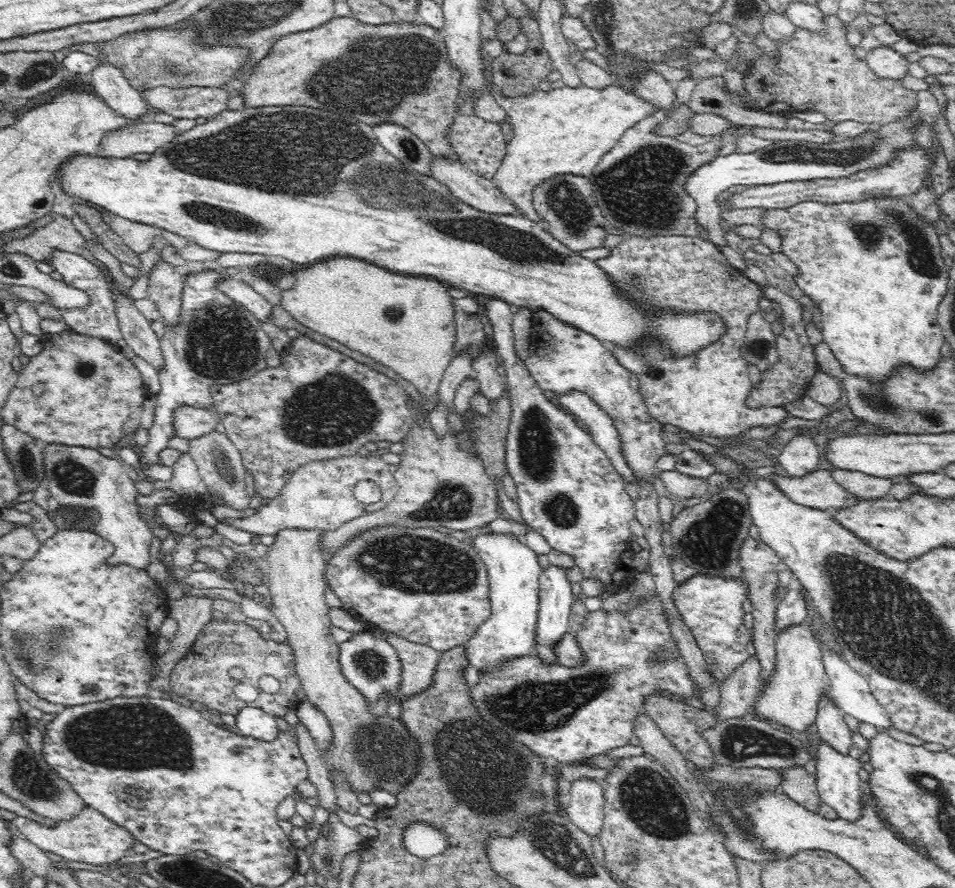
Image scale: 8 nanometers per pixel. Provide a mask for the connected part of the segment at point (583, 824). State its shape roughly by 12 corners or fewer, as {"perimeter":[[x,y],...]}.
{"perimeter":[[578,779],[561,798],[568,821],[592,838],[602,826],[602,793]]}

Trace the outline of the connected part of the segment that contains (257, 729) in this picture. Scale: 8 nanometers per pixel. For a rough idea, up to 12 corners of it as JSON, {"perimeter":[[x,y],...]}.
{"perimeter":[[242,706],[234,716],[244,736],[269,741],[280,733],[276,718]]}

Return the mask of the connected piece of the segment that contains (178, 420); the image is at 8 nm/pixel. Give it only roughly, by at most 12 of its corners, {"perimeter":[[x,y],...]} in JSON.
{"perimeter":[[186,405],[173,414],[185,439],[212,431],[220,415],[212,406]]}

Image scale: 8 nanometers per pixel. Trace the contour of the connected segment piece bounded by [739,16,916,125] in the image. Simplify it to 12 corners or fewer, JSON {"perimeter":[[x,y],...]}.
{"perimeter":[[797,30],[749,63],[744,86],[768,112],[815,109],[884,122],[915,93],[877,78],[846,44]]}

